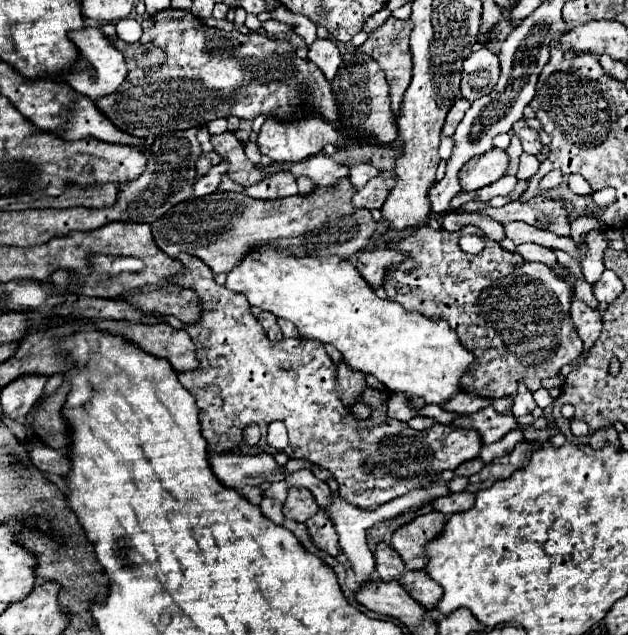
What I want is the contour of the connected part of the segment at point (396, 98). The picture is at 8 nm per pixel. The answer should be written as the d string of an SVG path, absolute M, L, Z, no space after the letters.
M389 17L387 23L371 33L357 51L371 55L379 67L385 71L389 87L391 87L391 109L397 115L401 107L403 93L409 87L411 81L411 49L409 49L409 33L413 29L413 23L399 21Z

